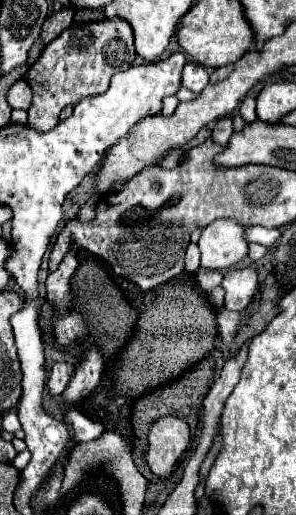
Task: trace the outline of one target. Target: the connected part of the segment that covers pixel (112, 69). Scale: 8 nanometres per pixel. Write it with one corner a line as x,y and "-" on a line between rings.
114,17
92,23
74,23
78,35
62,35
48,43
28,73
22,77
32,89
30,127
50,131
58,123
58,115
66,105
76,105
84,97
102,93
116,71
126,71
136,57
134,35
130,23

